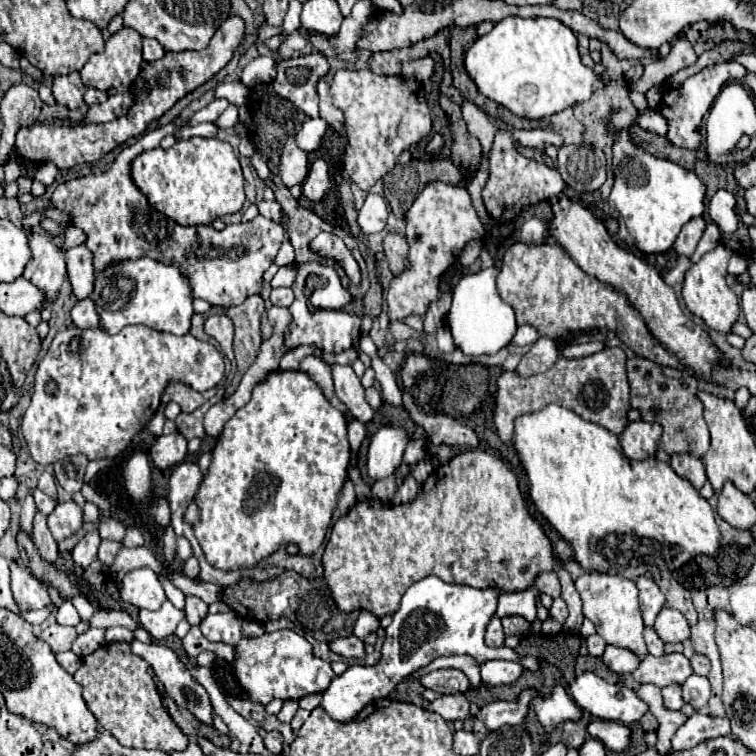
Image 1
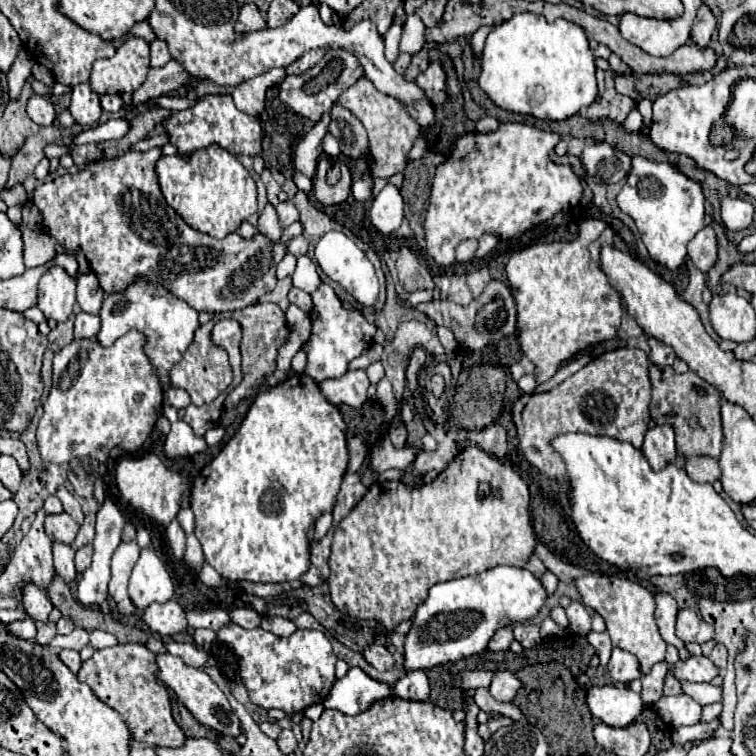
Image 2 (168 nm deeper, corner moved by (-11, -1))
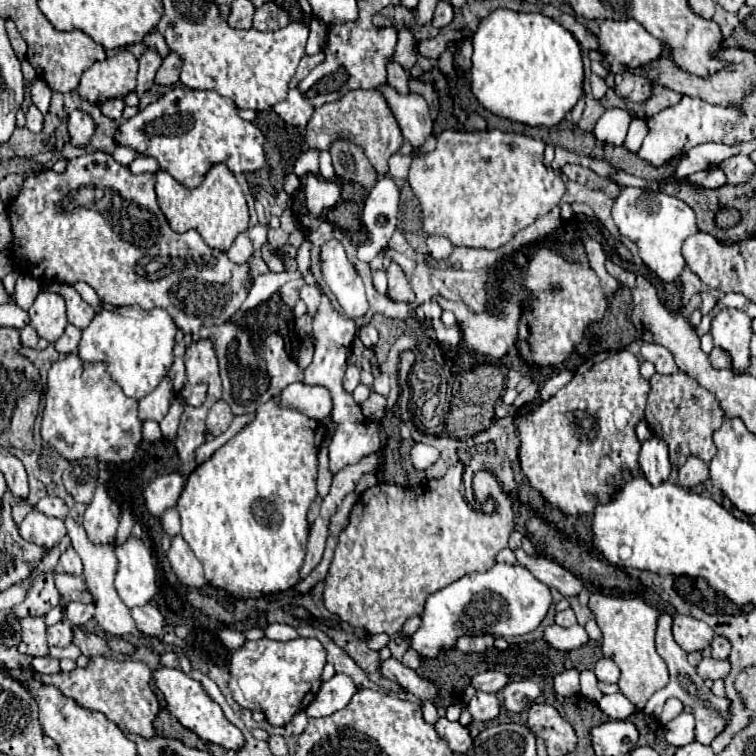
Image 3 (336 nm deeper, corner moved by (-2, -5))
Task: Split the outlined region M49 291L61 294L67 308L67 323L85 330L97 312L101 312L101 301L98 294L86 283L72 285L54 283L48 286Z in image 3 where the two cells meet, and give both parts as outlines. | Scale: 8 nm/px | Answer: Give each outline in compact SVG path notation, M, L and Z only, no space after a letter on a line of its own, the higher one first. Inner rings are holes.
M51 282L48 289L64 297L67 308L67 323L73 324L84 331L92 322L97 310L92 305L86 303L79 292L71 285Z
M82 282L72 284L71 286L73 286L74 289L79 292L80 296L82 296L82 299L84 299L86 303L92 305L93 308L97 310L97 312L101 312L103 308L101 307L100 298L91 286Z

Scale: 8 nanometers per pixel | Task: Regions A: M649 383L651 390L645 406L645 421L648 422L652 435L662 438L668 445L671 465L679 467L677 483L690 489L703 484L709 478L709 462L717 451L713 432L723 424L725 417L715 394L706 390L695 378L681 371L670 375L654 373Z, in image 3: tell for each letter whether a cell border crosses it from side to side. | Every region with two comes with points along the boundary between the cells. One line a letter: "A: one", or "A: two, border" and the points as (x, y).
A: two, border (708, 463), (697, 455), (692, 455), (679, 467)

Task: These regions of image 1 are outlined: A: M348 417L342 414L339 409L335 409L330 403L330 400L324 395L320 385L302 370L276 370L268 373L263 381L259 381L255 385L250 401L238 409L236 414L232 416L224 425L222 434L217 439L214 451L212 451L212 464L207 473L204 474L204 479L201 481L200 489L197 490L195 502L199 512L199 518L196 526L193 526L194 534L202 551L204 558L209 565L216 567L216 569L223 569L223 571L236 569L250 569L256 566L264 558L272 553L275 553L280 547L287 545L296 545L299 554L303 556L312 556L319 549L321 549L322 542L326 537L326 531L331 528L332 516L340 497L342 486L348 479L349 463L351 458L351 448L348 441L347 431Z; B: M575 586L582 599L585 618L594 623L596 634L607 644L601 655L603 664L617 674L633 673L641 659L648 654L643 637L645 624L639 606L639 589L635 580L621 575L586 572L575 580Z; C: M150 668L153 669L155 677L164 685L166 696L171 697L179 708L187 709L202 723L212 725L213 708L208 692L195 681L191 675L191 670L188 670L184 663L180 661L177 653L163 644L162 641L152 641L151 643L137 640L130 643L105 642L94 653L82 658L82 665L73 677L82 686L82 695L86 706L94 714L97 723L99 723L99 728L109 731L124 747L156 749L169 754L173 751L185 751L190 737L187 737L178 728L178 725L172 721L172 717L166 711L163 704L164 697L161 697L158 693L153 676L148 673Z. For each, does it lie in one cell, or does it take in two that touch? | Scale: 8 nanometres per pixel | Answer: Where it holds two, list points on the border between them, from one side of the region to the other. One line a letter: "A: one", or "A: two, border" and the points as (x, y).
A: one
B: two, border (607, 644), (629, 648), (640, 660)
C: two, border (129, 643), (130, 649), (151, 667)

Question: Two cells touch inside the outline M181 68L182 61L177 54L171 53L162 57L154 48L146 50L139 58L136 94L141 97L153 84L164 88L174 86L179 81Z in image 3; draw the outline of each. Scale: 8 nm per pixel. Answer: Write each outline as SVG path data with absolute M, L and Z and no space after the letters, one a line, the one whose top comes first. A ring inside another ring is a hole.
M150 48L146 50L139 58L139 70L137 72L137 86L135 86L136 94L141 97L144 92L148 92L153 84L156 71L160 68L163 57L158 50Z
M167 54L163 57L162 64L154 77L156 86L164 88L172 87L179 81L181 74L182 61L177 54Z

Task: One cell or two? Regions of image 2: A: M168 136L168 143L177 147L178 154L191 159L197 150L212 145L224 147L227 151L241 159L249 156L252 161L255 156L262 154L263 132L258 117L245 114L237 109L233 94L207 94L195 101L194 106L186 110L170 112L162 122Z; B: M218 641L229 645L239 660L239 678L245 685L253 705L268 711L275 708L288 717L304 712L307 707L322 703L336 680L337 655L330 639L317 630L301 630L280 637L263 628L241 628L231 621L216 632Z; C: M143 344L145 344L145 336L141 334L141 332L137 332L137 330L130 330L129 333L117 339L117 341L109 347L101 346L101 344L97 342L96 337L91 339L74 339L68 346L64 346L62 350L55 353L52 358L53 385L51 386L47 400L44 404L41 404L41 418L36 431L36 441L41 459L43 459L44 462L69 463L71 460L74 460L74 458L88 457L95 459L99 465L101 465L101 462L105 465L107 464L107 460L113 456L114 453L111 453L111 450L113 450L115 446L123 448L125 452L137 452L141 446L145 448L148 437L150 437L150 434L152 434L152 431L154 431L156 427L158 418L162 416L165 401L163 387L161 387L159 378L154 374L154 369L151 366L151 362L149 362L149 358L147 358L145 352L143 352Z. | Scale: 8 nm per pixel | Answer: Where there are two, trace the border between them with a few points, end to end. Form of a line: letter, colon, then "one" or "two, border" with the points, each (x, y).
A: one
B: one
C: one

